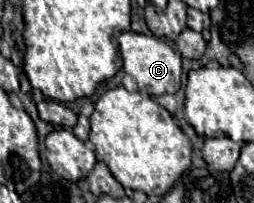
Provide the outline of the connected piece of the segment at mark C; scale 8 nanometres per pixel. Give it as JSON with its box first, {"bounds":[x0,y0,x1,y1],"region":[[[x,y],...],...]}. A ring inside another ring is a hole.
{"bounds":[118,30,182,96],"region":[[[128,30],[118,36],[118,46],[120,46],[122,60],[124,60],[124,72],[136,78],[138,88],[142,92],[148,92],[150,96],[160,96],[166,92],[174,94],[180,88],[182,62],[180,62],[180,56],[164,40]]]}

